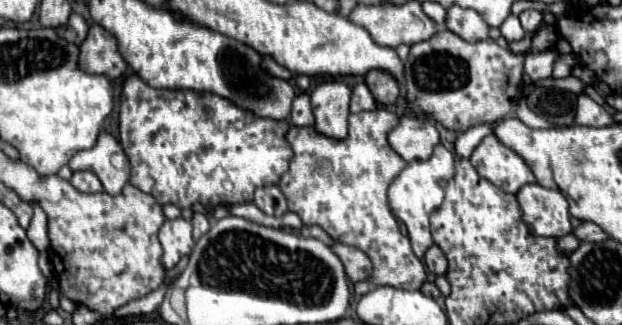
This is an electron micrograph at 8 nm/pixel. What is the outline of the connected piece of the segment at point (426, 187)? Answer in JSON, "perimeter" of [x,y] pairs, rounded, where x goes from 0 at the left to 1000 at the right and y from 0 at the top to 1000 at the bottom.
{"perimeter":[[[709,440],[696,458],[696,477],[683,495],[661,495],[654,502],[654,514],[632,551],[632,563],[625,569],[625,637],[632,643],[632,662],[638,674],[645,674],[658,711],[658,735],[661,735],[661,760],[664,778],[677,797],[683,785],[683,772],[696,754],[693,735],[693,649],[703,643],[712,625],[715,588],[712,588],[712,557],[722,557],[732,532],[732,483],[725,465],[719,465]]]}

